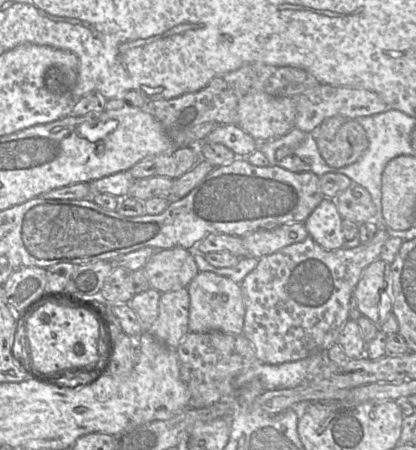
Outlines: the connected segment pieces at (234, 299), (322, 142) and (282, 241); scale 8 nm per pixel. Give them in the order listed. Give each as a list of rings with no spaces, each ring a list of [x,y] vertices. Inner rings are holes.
[[[199,272],[187,286],[190,298],[188,328],[190,332],[220,331],[243,334],[245,307],[240,284],[213,272]]]
[[[355,120],[345,121],[332,139],[316,139],[318,151],[331,167],[340,168],[356,162],[368,148],[364,128]]]
[[[293,222],[274,229],[257,230],[241,238],[249,256],[260,259],[286,246],[302,242],[308,236],[305,223]]]

